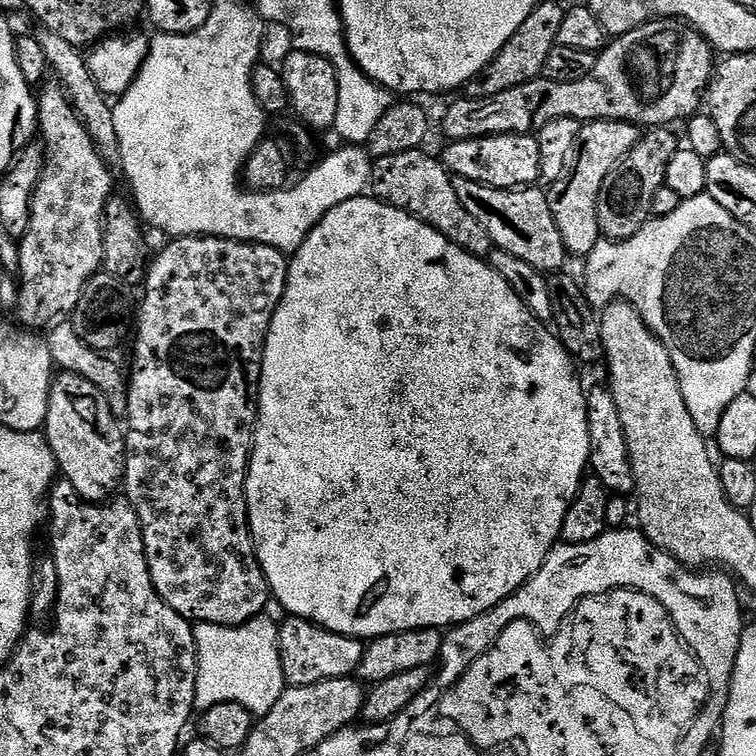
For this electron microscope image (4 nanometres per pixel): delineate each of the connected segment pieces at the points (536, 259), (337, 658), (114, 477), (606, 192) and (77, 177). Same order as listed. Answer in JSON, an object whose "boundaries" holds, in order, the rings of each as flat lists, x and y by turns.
{"boundaries":[[[453,176,454,194,458,194,458,202,474,214,490,234,493,245,506,254,514,254,514,258,522,258,522,262,530,262,539,272,555,274,565,267,564,243,562,234,558,234,558,226,554,222,554,214,550,214,550,202,547,191,539,187,531,188,491,188,482,182,470,182,470,178]],[[288,616,285,621,285,624,279,625,280,637,278,638,285,685,297,688,307,684,317,684,323,680,351,677,359,673,365,645,356,637,343,636,337,632,319,628,318,625,297,616]],[[60,372,53,379,43,433,56,459,59,475,74,486,76,493,89,504,111,501,124,483,124,449,126,432,112,411,110,402,78,374]],[[668,126,649,127,641,135,640,141,628,151,626,158,622,158,622,162,618,162,618,166,614,166,610,174,606,174,606,182,602,182,602,190,598,194,598,226,603,239,625,240,638,234,642,225,648,223,653,215,652,203,655,202,656,195,664,188,666,166,670,166,670,158,674,158,674,154,682,147,681,141,676,141,676,136,672,131,673,129]],[[59,86,47,88,43,89,44,93,39,93,36,105,44,168,32,195,28,229,18,241,20,293,14,316,28,330,47,329,53,322,72,313,86,282,101,271,104,211,108,199,114,195,113,169,97,154,68,95]]]}

